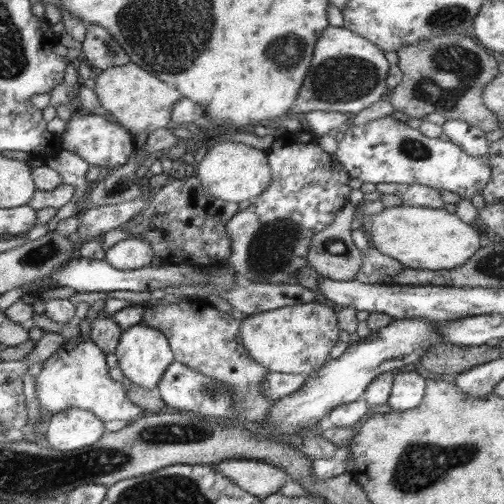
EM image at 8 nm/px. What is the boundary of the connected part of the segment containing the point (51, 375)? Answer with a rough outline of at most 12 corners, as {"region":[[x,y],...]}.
{"region":[[79,333],[43,362],[41,414],[92,411],[104,422],[144,411]]}

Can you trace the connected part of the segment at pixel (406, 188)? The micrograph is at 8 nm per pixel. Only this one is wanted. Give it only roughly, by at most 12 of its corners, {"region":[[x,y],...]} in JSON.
{"region":[[380,182],[382,194],[404,205],[444,209],[441,191],[430,186]]}

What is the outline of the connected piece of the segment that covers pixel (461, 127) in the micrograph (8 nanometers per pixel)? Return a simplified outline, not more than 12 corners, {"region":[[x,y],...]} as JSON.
{"region":[[447,120],[444,134],[468,154],[484,157],[486,132],[458,120]]}

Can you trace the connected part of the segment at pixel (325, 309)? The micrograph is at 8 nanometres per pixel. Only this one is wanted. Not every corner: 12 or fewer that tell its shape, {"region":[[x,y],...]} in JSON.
{"region":[[330,304],[245,316],[239,335],[268,370],[309,376],[340,336]]}

